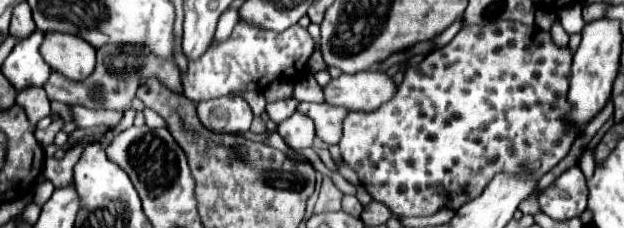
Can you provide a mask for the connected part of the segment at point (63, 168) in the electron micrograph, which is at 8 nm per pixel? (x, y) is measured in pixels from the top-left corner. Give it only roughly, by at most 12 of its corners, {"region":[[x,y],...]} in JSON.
{"region":[[84,145],[66,151],[60,161],[46,159],[44,175],[56,189],[70,185],[72,169]]}

